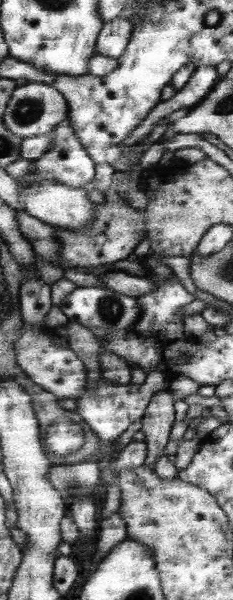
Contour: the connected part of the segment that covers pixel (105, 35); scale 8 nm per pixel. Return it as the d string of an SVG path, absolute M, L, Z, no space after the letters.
M125 17L113 18L103 23L96 37L97 54L111 59L119 58L129 41L132 28L132 23Z

